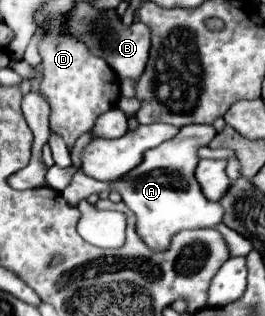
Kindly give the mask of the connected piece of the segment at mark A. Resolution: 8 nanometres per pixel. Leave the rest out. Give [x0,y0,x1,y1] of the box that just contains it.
[61,124,223,252]

